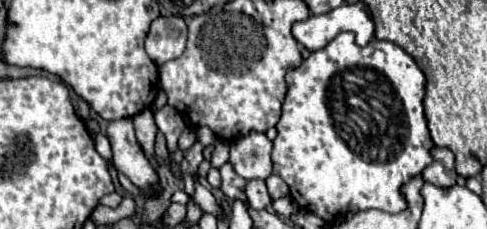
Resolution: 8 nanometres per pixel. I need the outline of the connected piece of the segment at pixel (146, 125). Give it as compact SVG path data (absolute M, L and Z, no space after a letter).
M144 109L140 111L138 115L132 117L134 121L134 129L136 129L136 137L138 137L138 143L144 151L144 155L148 159L154 157L154 143L156 143L156 133L158 133L158 127L154 123L154 115L150 109Z

